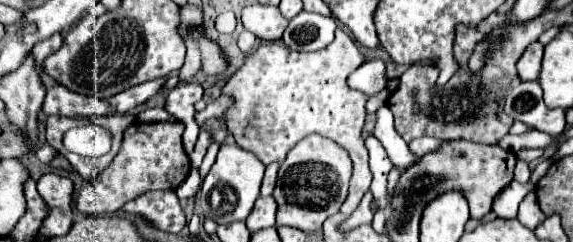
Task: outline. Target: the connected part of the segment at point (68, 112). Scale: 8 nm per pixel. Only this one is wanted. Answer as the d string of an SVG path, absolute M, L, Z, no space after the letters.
M61 85L51 87L47 91L47 99L43 101L45 115L63 115L63 117L103 117L113 113L113 107L95 97L73 93Z

